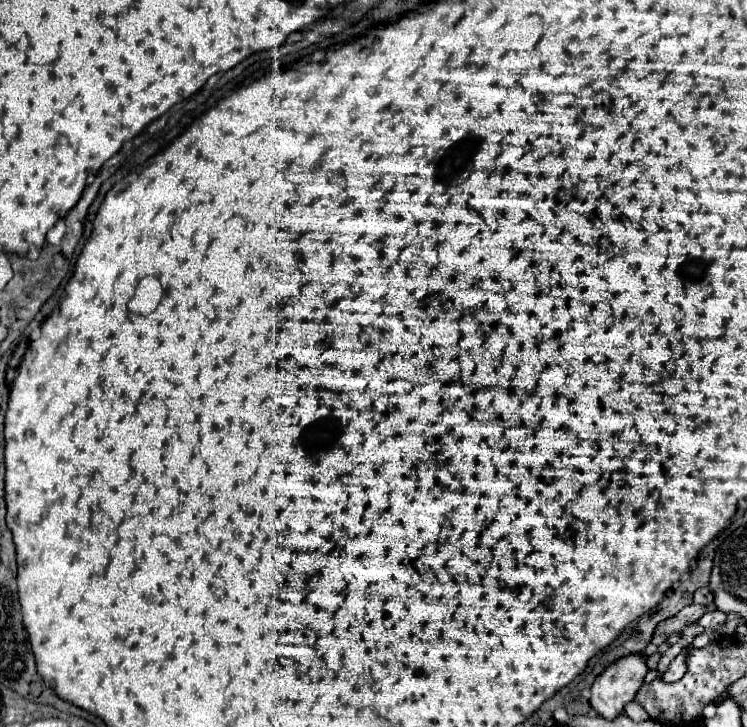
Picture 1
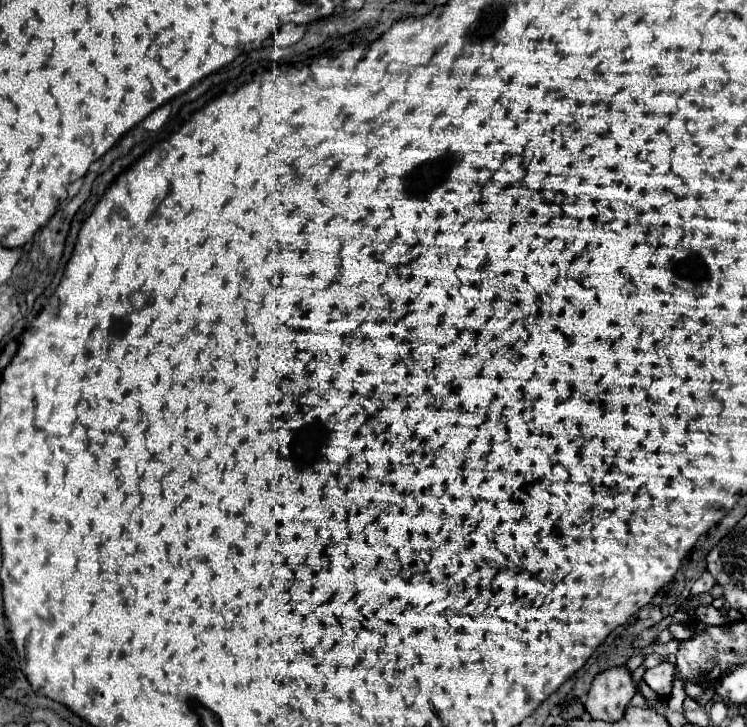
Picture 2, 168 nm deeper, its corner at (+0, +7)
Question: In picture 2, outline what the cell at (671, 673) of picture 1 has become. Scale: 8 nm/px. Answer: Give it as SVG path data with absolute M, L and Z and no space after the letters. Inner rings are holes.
M664 661L654 669L648 669L644 675L648 687L660 697L668 697L672 693L672 679L674 679L674 665L668 661Z

